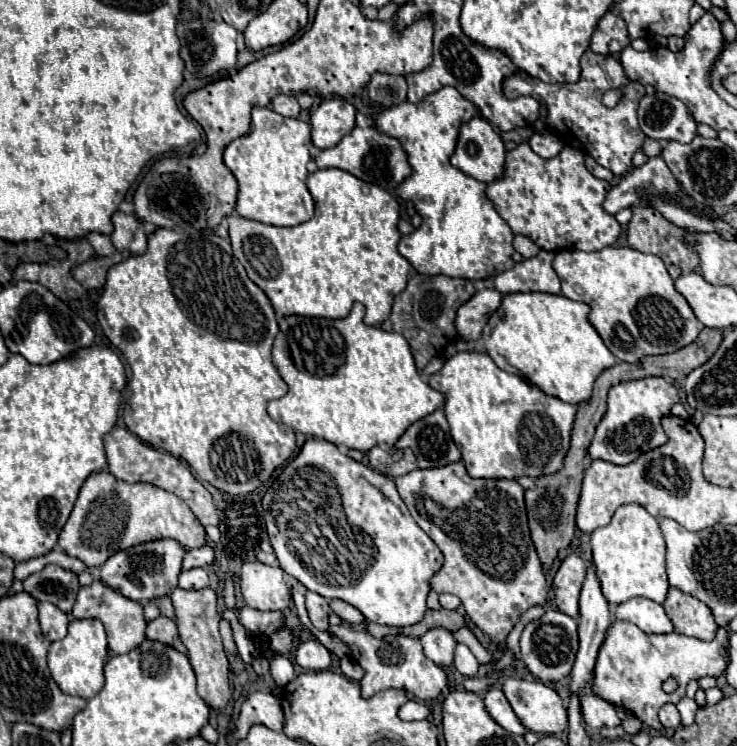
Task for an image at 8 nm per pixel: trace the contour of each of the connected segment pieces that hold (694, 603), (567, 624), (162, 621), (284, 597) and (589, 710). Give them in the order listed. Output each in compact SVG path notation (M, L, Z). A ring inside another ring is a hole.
M677 587L669 589L663 607L671 617L677 633L697 637L701 641L711 641L719 629L711 609L697 597L685 595Z
M557 609L545 611L545 615L541 619L527 623L521 633L521 659L527 665L527 669L531 671L531 675L545 683L559 681L571 673L577 649L579 649L577 619L565 615Z
M161 615L161 617L157 617L157 619L153 619L153 621L147 623L147 639L159 641L159 643L165 643L165 645L171 645L177 651L185 653L187 649L183 647L179 635L175 635L175 629L177 629L175 627L175 621L171 621L169 617L163 617Z
M259 561L245 563L241 569L241 595L245 603L259 611L285 609L291 603L291 591L285 585L281 567L271 567Z
M579 695L579 705L581 705L583 723L591 729L621 725L621 719L615 707L597 695Z

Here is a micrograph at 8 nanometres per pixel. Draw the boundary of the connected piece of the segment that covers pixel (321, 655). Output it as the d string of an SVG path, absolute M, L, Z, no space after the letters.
M317 639L301 643L295 651L295 659L303 669L309 669L309 671L323 671L323 669L329 669L331 665L331 653Z

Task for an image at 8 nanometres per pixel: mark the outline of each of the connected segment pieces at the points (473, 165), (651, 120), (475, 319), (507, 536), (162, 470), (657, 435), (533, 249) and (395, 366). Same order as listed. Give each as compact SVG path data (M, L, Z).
M473 117L461 125L451 163L477 181L493 183L505 171L505 145L487 119Z
M661 91L639 101L639 127L647 137L659 141L691 143L697 135L697 123L687 105Z
M481 287L467 303L457 309L455 315L455 331L457 335L473 343L481 337L481 331L489 319L489 315L501 305L501 293L493 287Z
M463 461L437 469L411 471L403 477L395 477L395 485L417 525L445 555L443 567L431 579L431 589L437 593L457 595L467 617L489 637L495 647L501 647L509 631L519 623L521 615L529 607L543 605L547 601L547 581L531 539L523 505L523 487L515 479L473 479L469 477Z
M115 427L107 437L105 437L105 453L107 453L107 461L109 461L109 471L127 483L151 483L155 487L161 487L169 493L175 493L177 497L181 497L189 509L195 513L195 517L203 523L203 525L217 525L219 517L217 517L217 509L215 503L211 499L211 493L193 477L189 465L185 465L183 461L179 461L177 457L173 457L171 453L163 451L163 449L153 449L149 445L143 445L139 437L135 437L133 433L129 433L123 427Z
M645 377L613 385L609 389L607 413L597 425L597 433L589 445L591 459L603 459L617 465L629 465L643 453L667 443L661 417L669 415L673 403L679 401L677 389L663 377Z
M515 235L513 237L513 249L517 251L517 253L521 253L523 257L533 257L533 255L537 255L537 251L541 251L531 239L527 239L525 235Z
M353 303L351 313L343 319L289 315L279 321L279 333L273 343L273 363L283 381L289 385L289 391L285 397L271 401L267 405L267 413L277 423L283 423L307 437L319 437L363 453L375 445L383 445L389 451L411 423L433 413L445 397L417 373L405 337L399 333L387 333L381 327L365 325L363 315L365 307L361 303Z

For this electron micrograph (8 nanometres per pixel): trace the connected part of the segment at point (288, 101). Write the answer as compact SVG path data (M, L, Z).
M275 95L271 109L283 117L299 117L299 103L291 95Z

